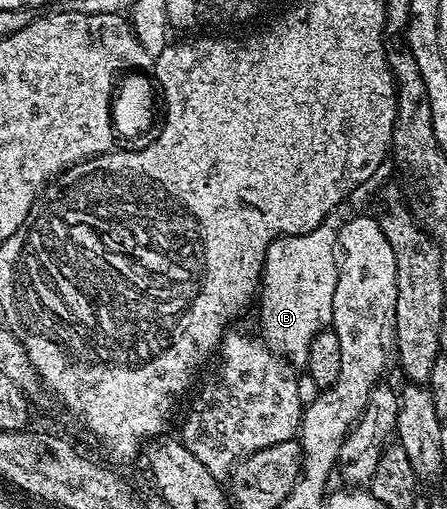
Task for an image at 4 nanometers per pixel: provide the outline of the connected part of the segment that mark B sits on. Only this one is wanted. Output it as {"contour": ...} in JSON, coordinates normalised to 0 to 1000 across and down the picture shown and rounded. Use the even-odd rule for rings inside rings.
{"contour":[[[729,432],[705,452],[669,462],[624,464],[600,479],[593,501],[579,570],[582,658],[611,692],[660,719],[685,713],[700,664],[745,631],[749,562],[756,554],[756,446],[745,436]]]}

